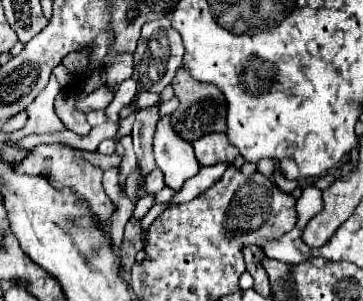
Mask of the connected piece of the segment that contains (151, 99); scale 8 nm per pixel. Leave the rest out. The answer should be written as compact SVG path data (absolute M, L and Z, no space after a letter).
M147 91L137 94L137 108L147 108L160 101L160 94Z

